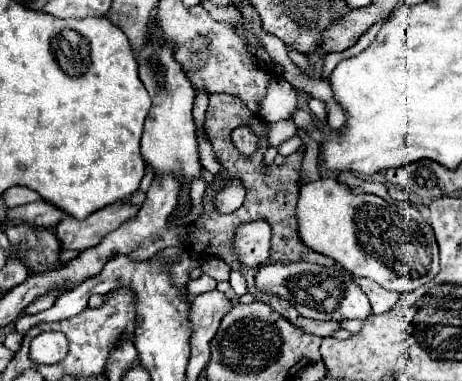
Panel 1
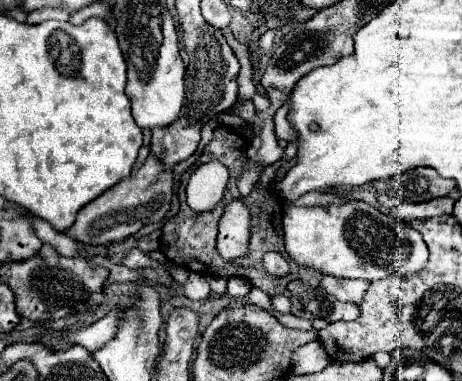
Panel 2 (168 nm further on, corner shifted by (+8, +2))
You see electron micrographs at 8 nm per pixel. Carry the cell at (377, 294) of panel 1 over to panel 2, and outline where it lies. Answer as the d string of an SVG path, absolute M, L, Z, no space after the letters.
M322 276L320 288L326 290L326 294L334 296L340 302L354 302L358 304L368 290L366 280L346 280L346 278L336 278L336 276Z

